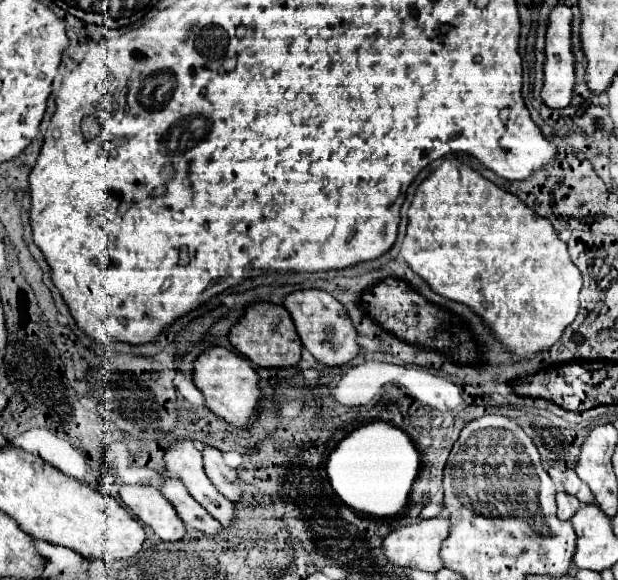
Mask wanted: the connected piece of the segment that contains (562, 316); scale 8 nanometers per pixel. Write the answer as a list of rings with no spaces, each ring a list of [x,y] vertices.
[[[447,159],[443,161],[417,189],[413,201],[411,201],[411,207],[407,211],[407,217],[409,217],[409,223],[407,223],[407,233],[405,233],[405,239],[403,239],[403,245],[401,245],[401,257],[407,261],[407,265],[417,273],[421,275],[433,291],[437,291],[439,295],[447,297],[447,299],[453,299],[453,301],[461,301],[465,305],[469,305],[477,315],[483,317],[483,321],[497,333],[497,337],[501,337],[501,341],[507,345],[507,349],[511,349],[513,353],[517,355],[535,355],[543,349],[549,349],[555,341],[559,341],[561,333],[565,331],[567,325],[573,323],[577,311],[579,311],[579,291],[581,291],[581,273],[579,269],[575,267],[575,263],[569,259],[569,253],[567,253],[567,243],[563,239],[559,239],[555,227],[551,225],[551,221],[547,217],[541,217],[537,215],[533,209],[529,209],[519,197],[515,197],[513,193],[509,191],[503,191],[499,189],[495,183],[487,181],[485,177],[481,177],[477,171],[469,169],[469,167],[463,167],[459,171],[459,161],[457,159]]]

